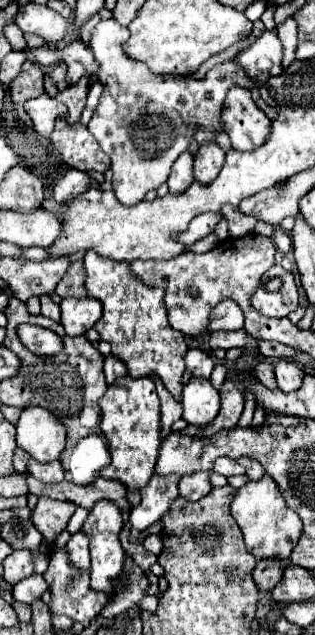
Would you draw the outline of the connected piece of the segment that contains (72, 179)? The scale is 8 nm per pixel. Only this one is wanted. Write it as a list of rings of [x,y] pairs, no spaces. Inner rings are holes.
[[[70,169],[60,181],[58,185],[54,187],[52,191],[52,197],[54,201],[58,203],[66,203],[66,201],[72,201],[74,197],[82,195],[86,189],[90,187],[98,187],[98,183],[94,179],[90,179],[84,171],[76,171],[76,169]]]

